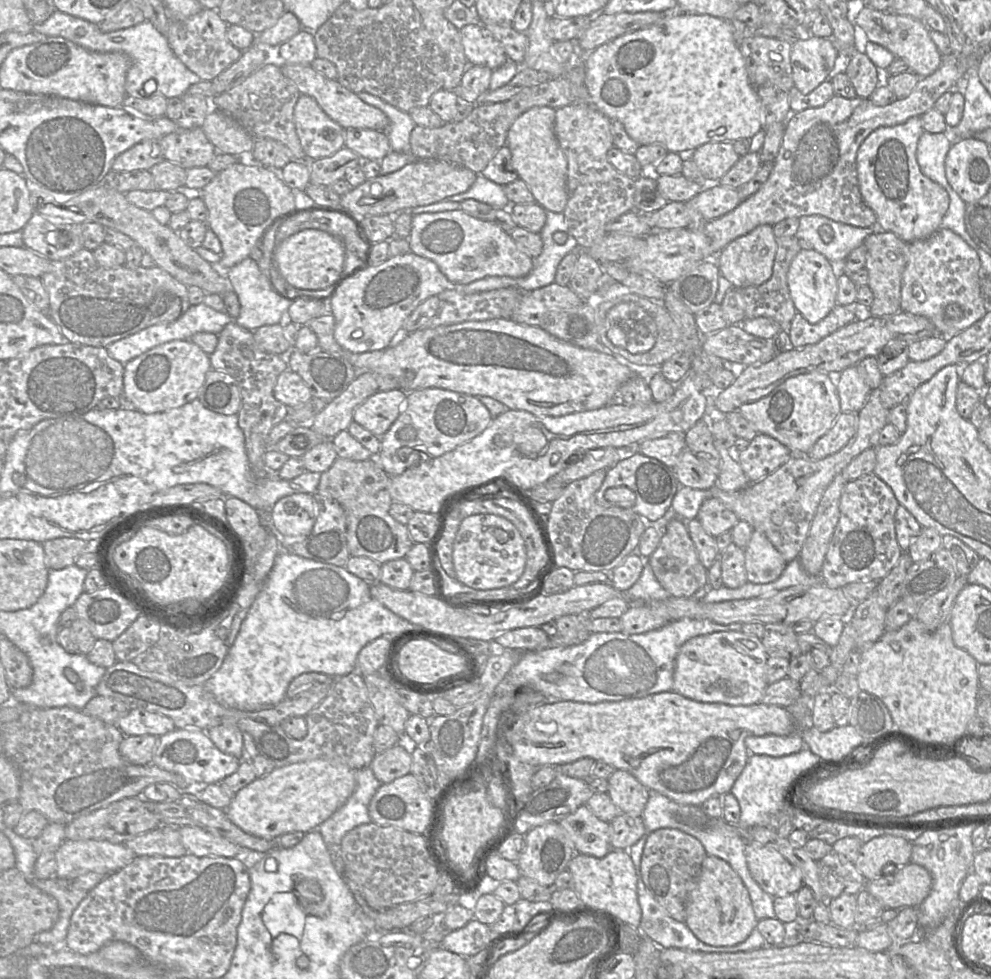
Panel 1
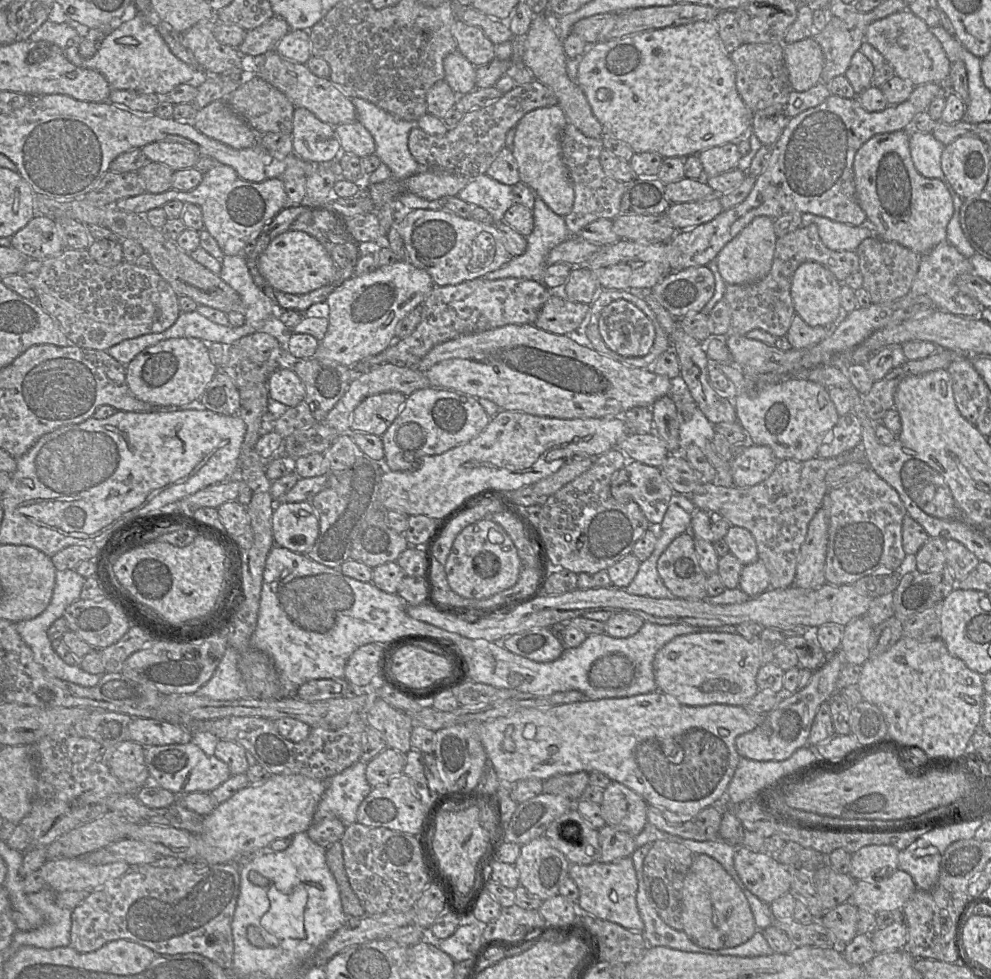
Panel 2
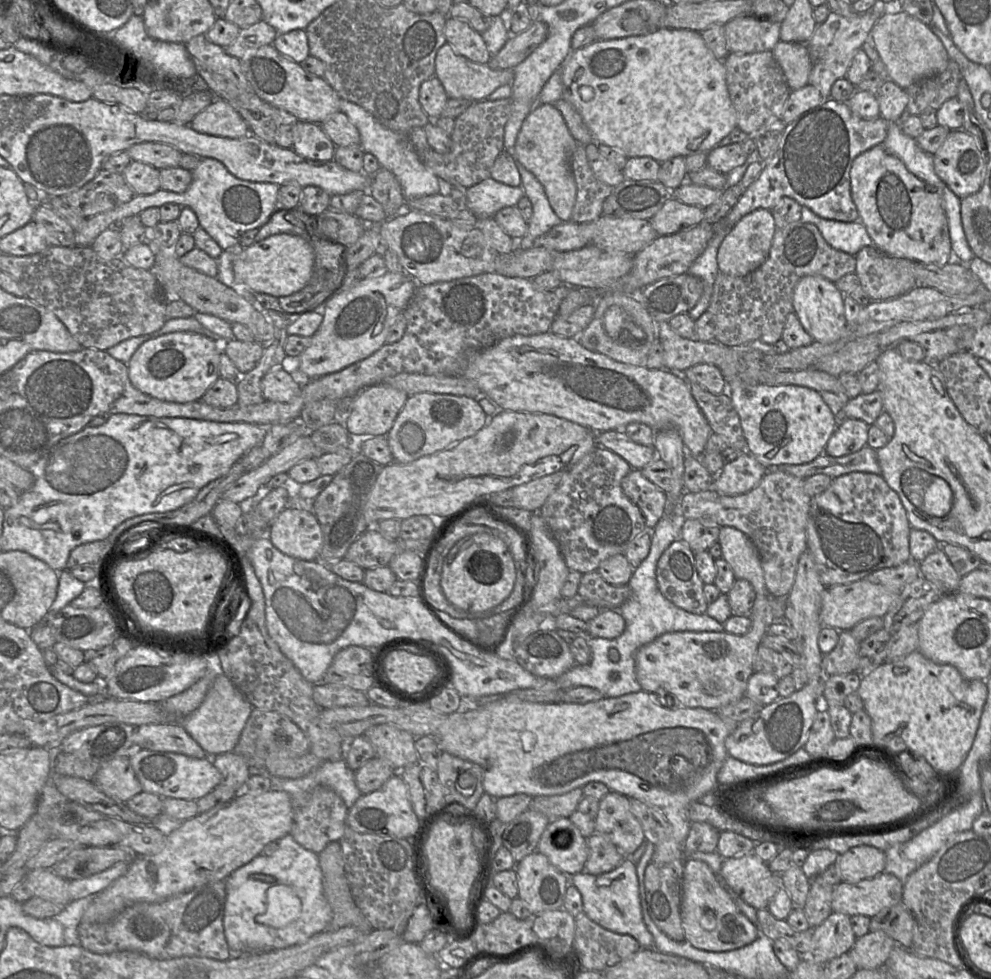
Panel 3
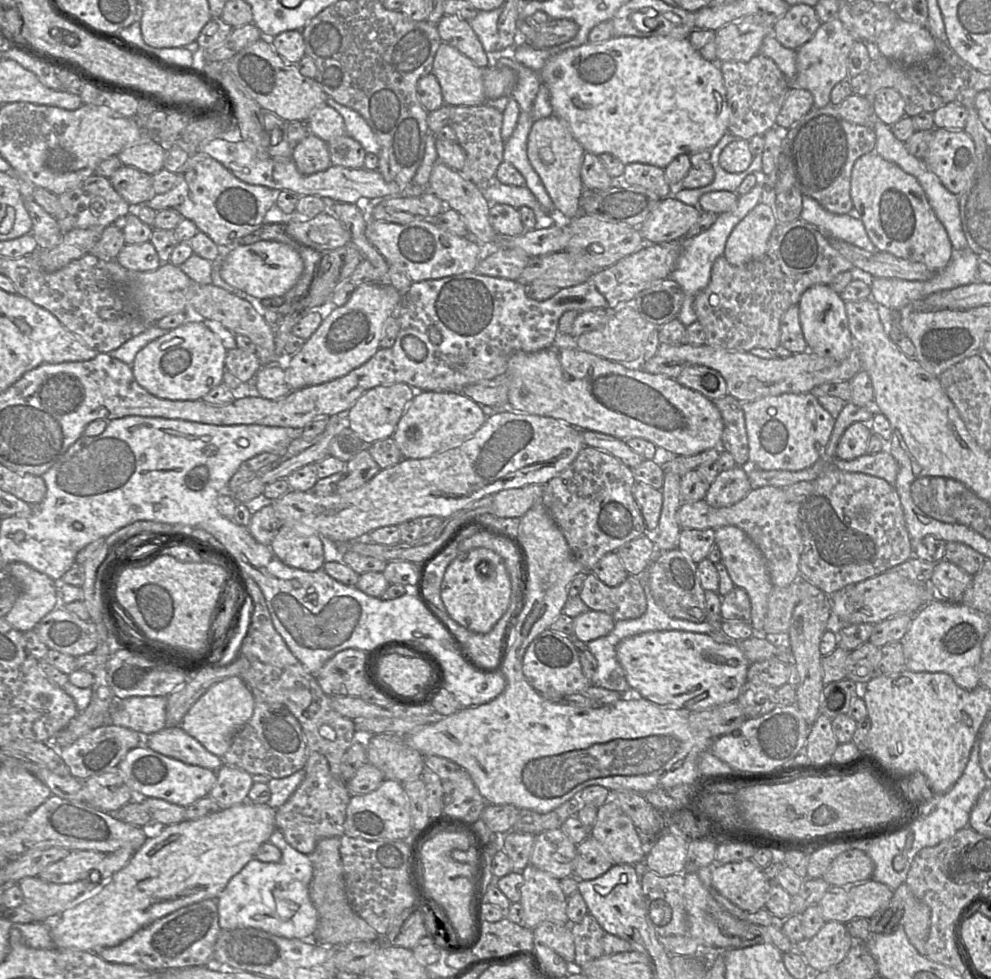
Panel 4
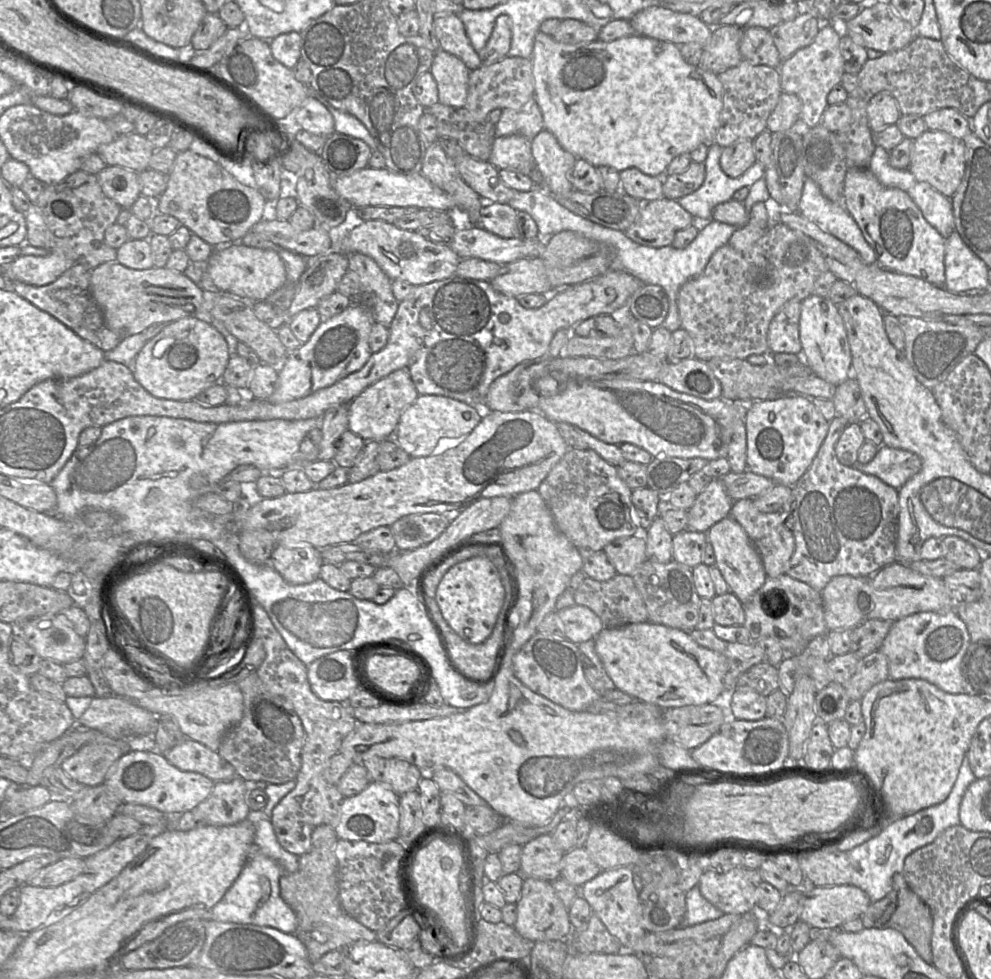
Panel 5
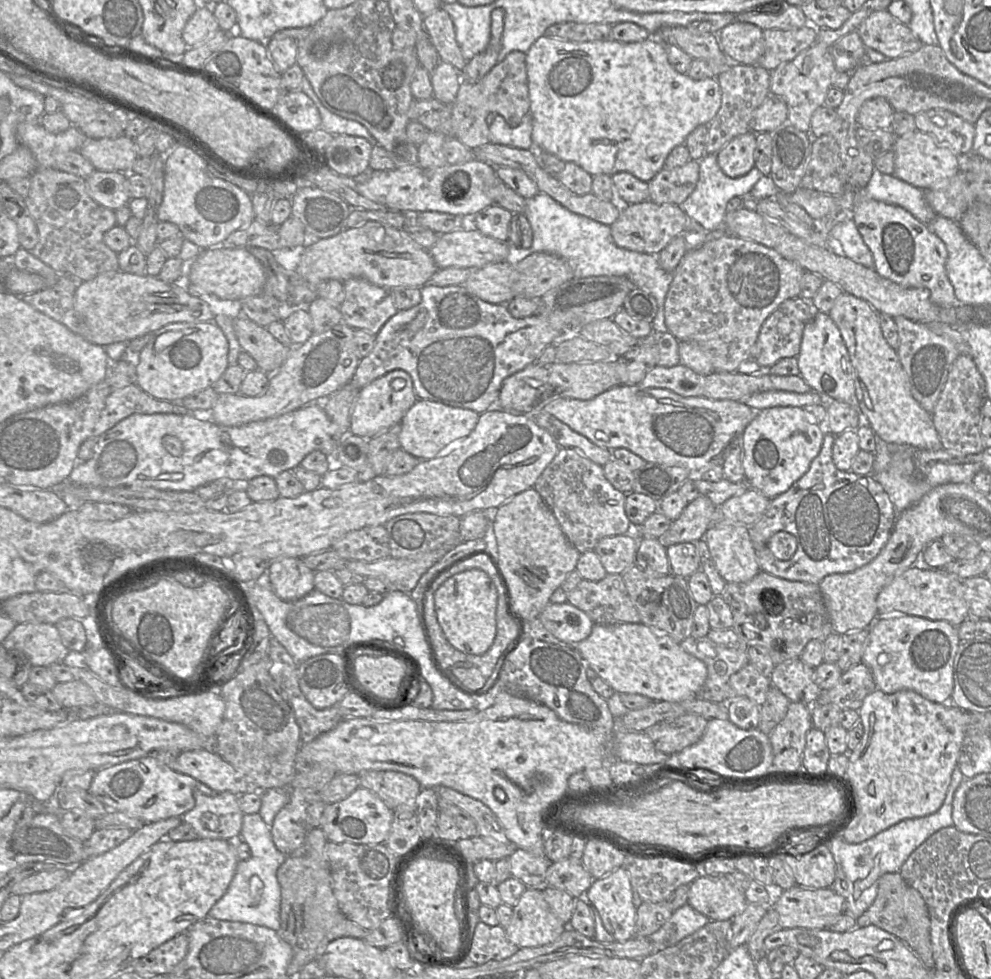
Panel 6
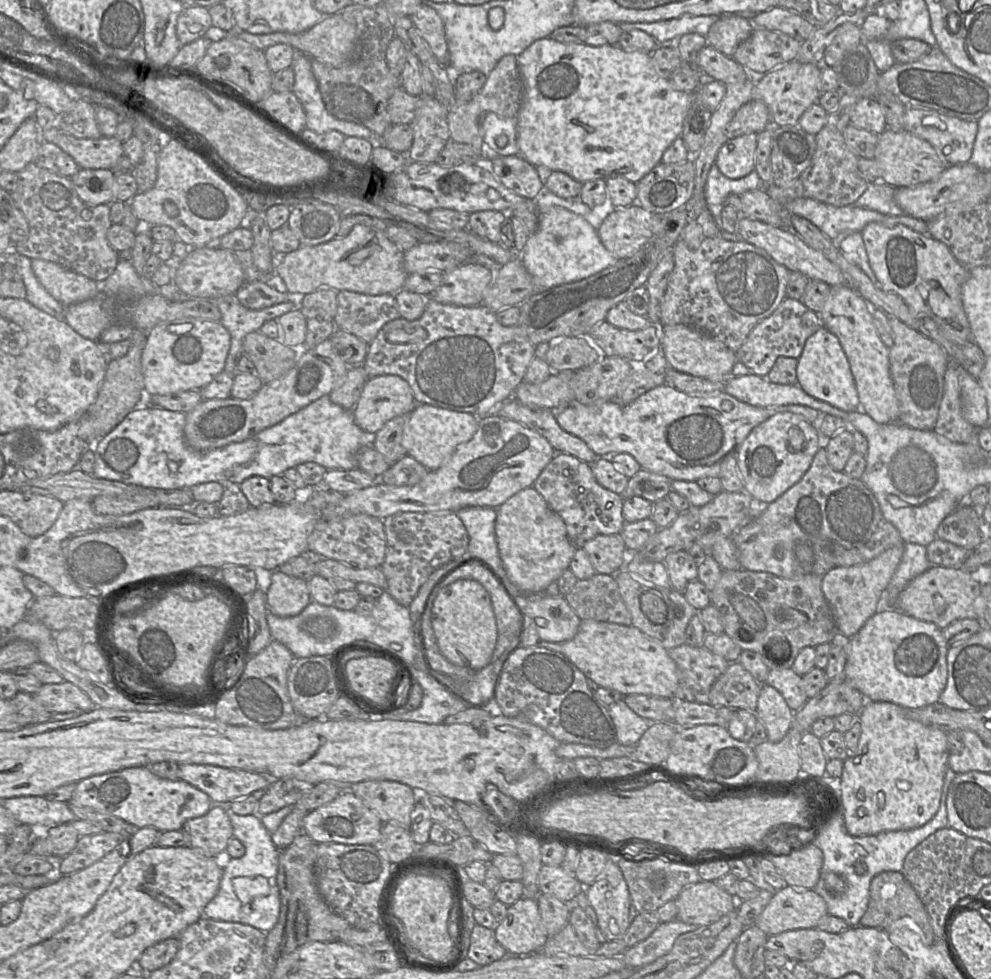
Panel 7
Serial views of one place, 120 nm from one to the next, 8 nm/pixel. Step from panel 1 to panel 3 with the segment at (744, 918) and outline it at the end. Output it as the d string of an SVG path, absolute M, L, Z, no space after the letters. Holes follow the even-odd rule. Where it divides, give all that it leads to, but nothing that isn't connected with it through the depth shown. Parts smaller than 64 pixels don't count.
M686 858L681 887L681 920L684 938L694 947L706 951L729 951L753 942L759 935L756 924L751 922L736 906L734 900L718 881L711 868L703 861Z

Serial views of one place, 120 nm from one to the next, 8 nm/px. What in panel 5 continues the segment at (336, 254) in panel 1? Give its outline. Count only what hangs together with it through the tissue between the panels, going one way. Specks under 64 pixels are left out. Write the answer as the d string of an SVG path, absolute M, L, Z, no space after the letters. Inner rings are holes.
M245 245L214 251L206 262L206 272L221 291L252 300L264 300L286 281L285 264L277 252Z

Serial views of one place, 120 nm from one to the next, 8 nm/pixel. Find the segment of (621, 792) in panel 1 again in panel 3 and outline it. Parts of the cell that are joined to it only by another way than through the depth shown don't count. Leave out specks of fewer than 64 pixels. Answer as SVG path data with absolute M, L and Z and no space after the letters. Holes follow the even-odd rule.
M609 791L599 801L595 817L595 832L608 838L625 856L630 856L645 840L642 826L630 810L629 798L619 792Z

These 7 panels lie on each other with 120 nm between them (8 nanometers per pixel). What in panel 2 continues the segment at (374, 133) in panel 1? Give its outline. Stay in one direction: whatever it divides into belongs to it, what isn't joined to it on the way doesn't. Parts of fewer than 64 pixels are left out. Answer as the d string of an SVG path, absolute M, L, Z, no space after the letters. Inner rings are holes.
M358 121L334 127L342 152L365 158L375 154L375 141L371 133Z

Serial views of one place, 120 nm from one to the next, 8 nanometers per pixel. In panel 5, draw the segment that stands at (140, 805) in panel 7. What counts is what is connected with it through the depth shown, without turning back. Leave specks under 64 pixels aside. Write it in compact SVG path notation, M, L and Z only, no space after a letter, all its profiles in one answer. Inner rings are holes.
M131 750L121 756L110 768L104 783L122 804L146 805L165 814L182 814L193 810L210 796L215 784L200 773L180 770L157 751L141 750Z

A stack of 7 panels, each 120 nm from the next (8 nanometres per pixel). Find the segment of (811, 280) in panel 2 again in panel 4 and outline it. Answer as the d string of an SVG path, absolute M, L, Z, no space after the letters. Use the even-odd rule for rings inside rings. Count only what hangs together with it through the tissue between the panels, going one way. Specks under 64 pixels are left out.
M816 284L801 295L797 305L808 351L835 360L845 359L854 348L854 340L849 329L845 301L840 294L827 284Z

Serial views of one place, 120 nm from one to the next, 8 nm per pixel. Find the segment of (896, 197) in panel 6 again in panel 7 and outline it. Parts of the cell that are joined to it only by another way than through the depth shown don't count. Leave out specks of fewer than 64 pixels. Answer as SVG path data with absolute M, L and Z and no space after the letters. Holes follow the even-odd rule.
M881 181L870 183L853 205L892 217L905 215L894 201L895 189Z

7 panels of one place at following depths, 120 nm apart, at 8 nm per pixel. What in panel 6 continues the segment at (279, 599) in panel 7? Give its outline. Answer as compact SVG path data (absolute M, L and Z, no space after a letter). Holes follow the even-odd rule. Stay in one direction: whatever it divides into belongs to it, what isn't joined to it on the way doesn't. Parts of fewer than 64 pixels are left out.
M283 557L272 561L268 573L273 592L284 601L295 601L313 591L315 573L303 562L303 558Z

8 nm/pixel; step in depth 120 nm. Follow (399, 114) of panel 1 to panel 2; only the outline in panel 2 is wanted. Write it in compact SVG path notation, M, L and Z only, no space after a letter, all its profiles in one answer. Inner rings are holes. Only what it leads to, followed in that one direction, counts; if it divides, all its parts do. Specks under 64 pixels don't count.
M351 98L356 109L356 118L372 135L375 141L375 155L382 163L388 166L392 173L391 178L403 180L423 168L414 159L408 147L408 137L412 129L418 127L416 121L406 121L395 117L389 112L362 98Z

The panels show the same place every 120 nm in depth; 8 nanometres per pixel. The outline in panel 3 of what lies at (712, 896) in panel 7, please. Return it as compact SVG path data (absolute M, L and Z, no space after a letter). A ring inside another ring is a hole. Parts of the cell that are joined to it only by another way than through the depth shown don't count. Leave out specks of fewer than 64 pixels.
M754 852L724 859L721 872L727 884L750 906L755 909L767 908L770 900L780 886L780 876L773 873L768 863L762 861Z

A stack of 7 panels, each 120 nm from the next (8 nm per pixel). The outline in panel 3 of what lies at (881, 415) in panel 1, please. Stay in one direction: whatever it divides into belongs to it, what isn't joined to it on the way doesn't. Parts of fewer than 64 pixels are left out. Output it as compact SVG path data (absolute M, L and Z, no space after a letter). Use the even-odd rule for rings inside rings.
M782 471L767 472L766 475L762 478L760 483L756 487L754 487L749 492L741 495L727 496L727 495L720 494L713 488L705 491L697 492L697 493L684 492L680 499L680 511L685 519L699 520L706 527L714 527L714 526L734 527L740 530L741 532L743 532L745 535L747 535L749 539L753 542L753 544L756 546L759 552L767 590L772 595L772 597L775 598L787 597L795 581L799 558L801 554L807 549L807 519L808 519L811 497L806 494L804 490L804 484L805 484L805 479L798 478L786 472L782 472Z

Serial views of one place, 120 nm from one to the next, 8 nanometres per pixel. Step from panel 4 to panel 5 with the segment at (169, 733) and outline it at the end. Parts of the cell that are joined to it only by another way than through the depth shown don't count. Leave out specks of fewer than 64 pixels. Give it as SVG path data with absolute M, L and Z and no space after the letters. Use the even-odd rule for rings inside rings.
M189 738L163 755L180 770L200 773L214 782L230 781L238 776L235 768L218 751Z

